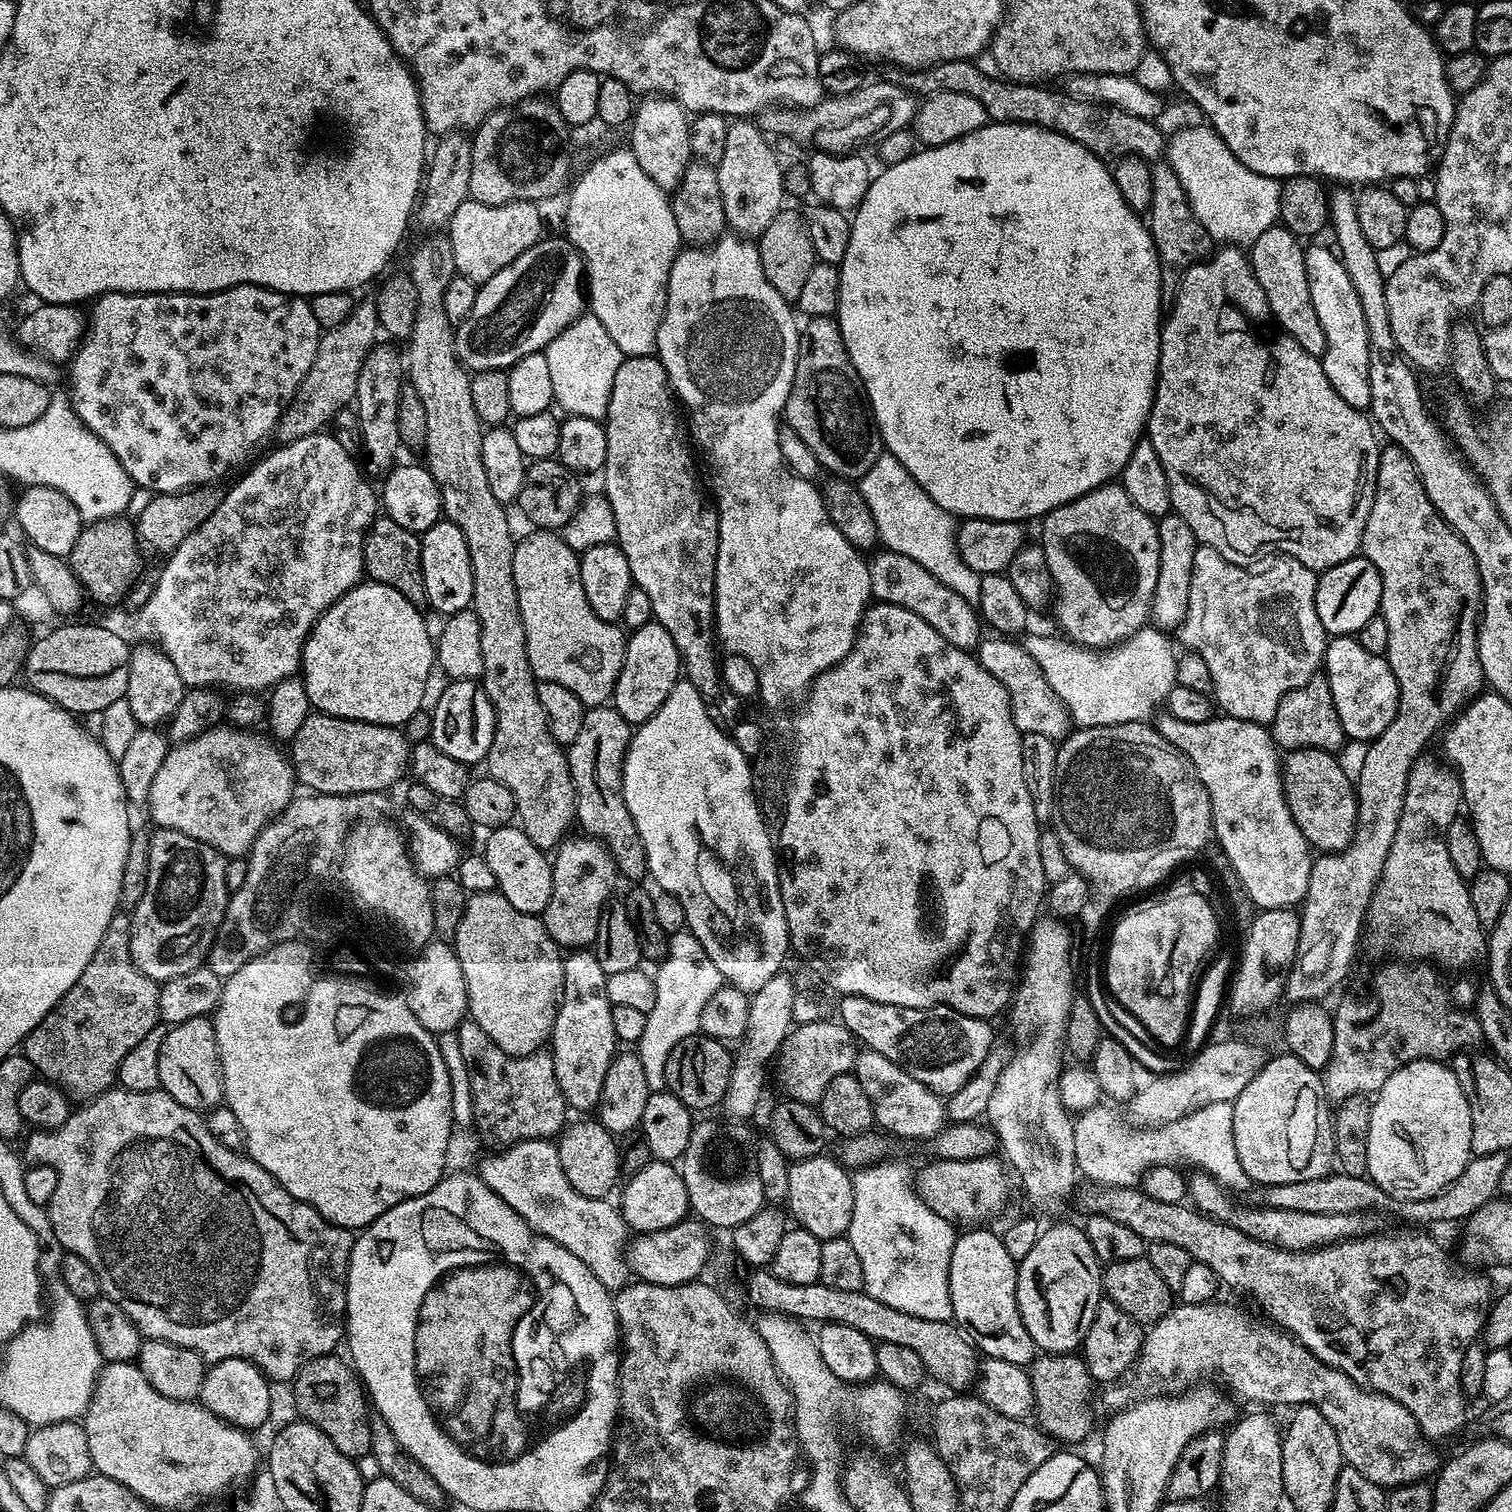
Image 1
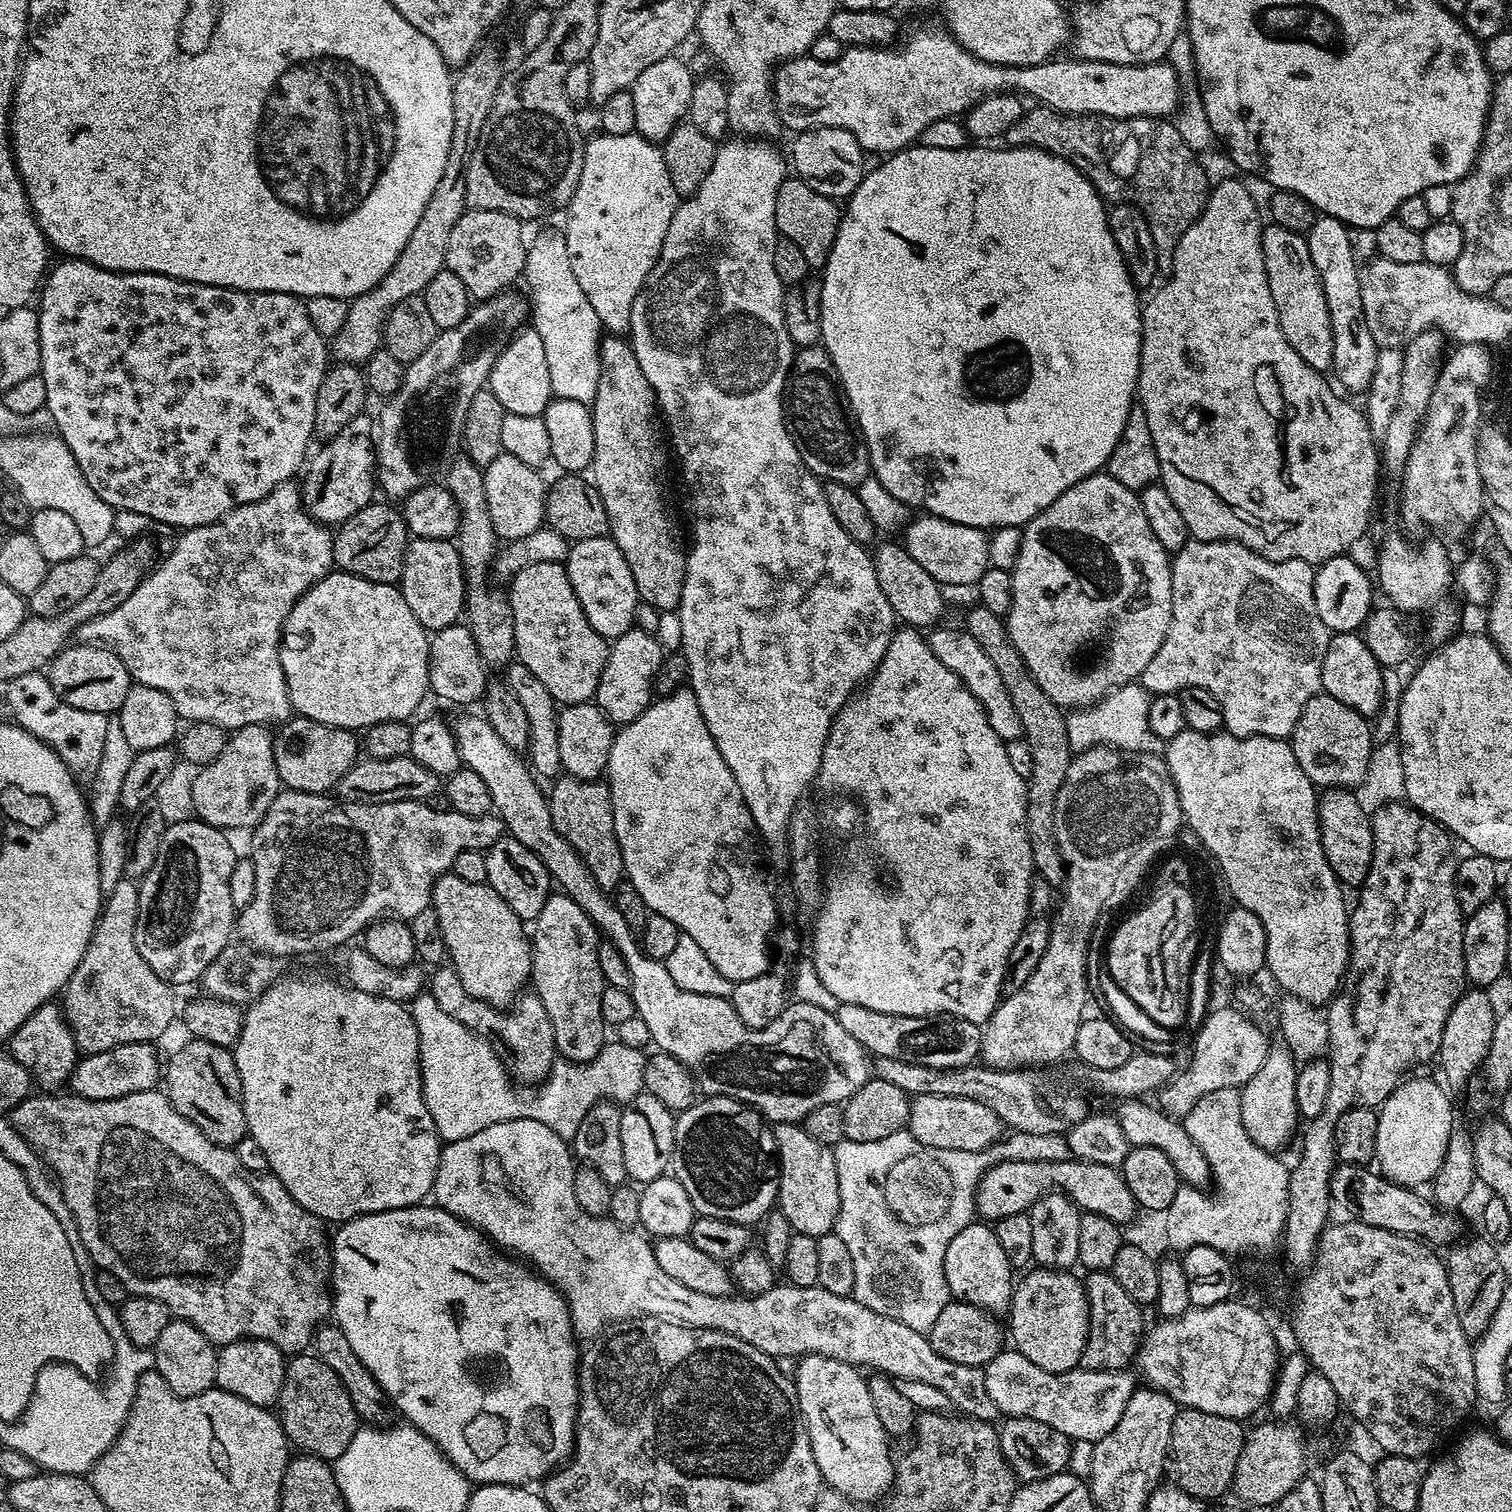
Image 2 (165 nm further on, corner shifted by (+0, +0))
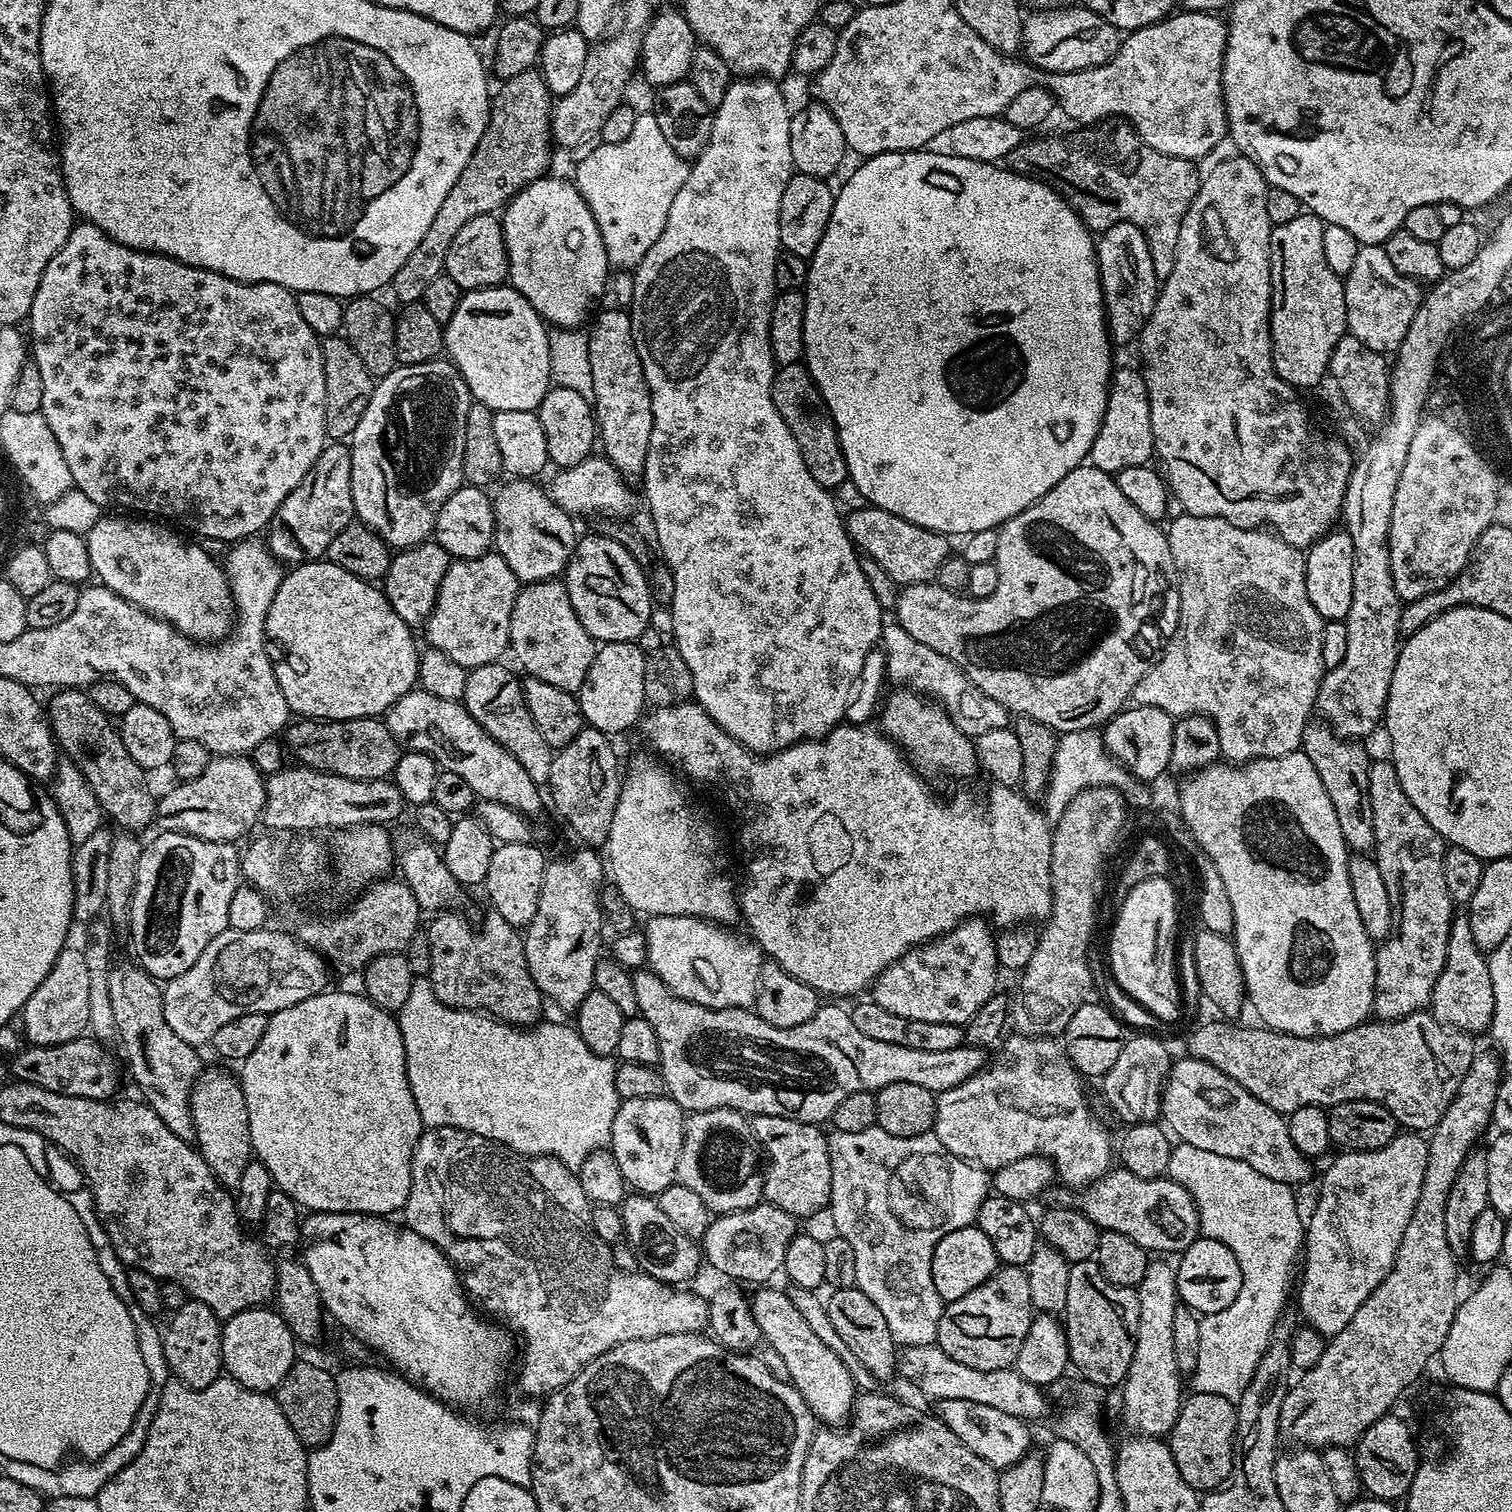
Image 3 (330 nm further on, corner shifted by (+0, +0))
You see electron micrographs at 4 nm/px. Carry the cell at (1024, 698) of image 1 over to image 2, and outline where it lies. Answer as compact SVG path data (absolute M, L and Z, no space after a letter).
M933 627L926 636L930 650L934 650L938 662L942 662L942 666L946 666L946 670L954 670L954 674L958 674L958 678L968 687L970 694L974 694L974 698L978 698L988 719L988 724L994 726L994 734L998 734L998 738L1002 738L1006 742L1021 739L1022 729L1019 716L1014 710L1011 696L1001 675L998 674L996 665L990 662L990 658L970 633L959 627L957 627L958 629L944 627Z

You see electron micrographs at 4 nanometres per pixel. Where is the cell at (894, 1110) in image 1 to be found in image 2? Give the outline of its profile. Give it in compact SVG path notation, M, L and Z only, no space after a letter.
M926 1094L917 1096L910 1106L907 1131L926 1146L942 1150L974 1150L983 1152L1001 1139L1002 1123L994 1110L970 1098L954 1098Z

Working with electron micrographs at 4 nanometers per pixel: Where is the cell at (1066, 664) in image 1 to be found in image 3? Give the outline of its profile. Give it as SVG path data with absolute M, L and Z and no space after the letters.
M1095 729L1063 732L1056 743L1055 756L1051 766L1051 774L1042 796L1042 808L1049 819L1055 822L1066 810L1066 806L1073 801L1082 790L1090 788L1114 787L1128 798L1133 798L1133 807L1148 808L1154 796L1149 792L1147 781L1140 781L1127 769L1120 767L1109 755L1104 745L1103 735Z

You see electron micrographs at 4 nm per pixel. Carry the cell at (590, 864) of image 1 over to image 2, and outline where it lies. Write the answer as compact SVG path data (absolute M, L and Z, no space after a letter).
M567 774L561 775L553 784L556 785L553 786L552 792L550 791L548 796L548 809L558 834L562 834L566 838L566 842L570 842L570 846L574 846L574 850L584 860L589 873L598 882L600 888L605 890L615 889L624 876L624 859L622 858L620 843L614 834L612 791L608 789L607 783L600 780L579 780L577 776Z

